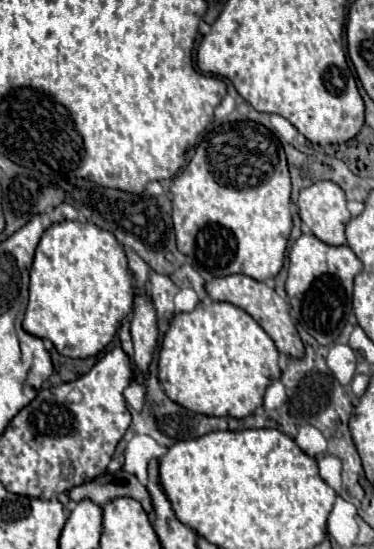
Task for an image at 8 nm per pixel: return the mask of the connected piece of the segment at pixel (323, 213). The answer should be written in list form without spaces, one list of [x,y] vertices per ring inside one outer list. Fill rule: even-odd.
[[[318,181],[300,191],[300,219],[320,241],[328,245],[344,245],[344,227],[350,221],[344,191],[332,181]]]

